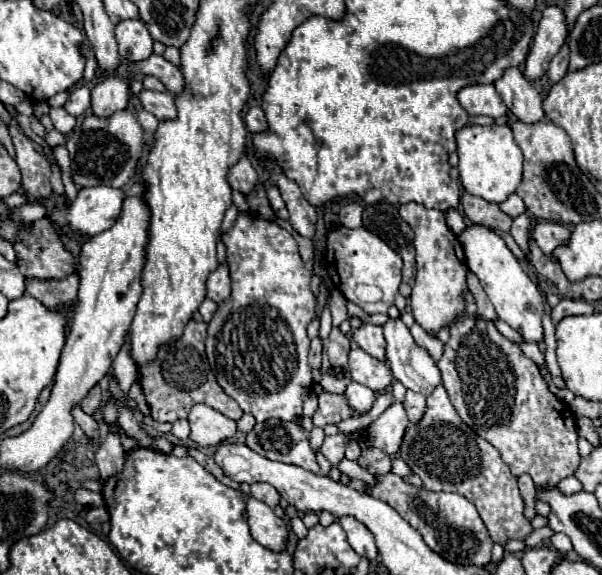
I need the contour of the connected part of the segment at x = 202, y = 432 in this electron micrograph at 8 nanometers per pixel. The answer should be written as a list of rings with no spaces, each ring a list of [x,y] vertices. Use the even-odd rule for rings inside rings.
[[[194,405],[190,415],[190,439],[200,447],[220,445],[236,435],[236,421],[208,405]]]

